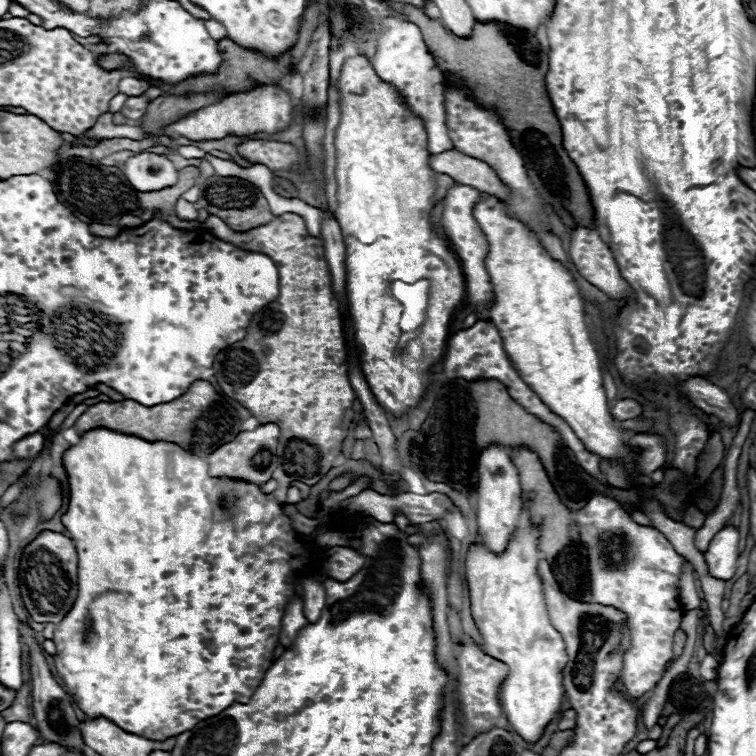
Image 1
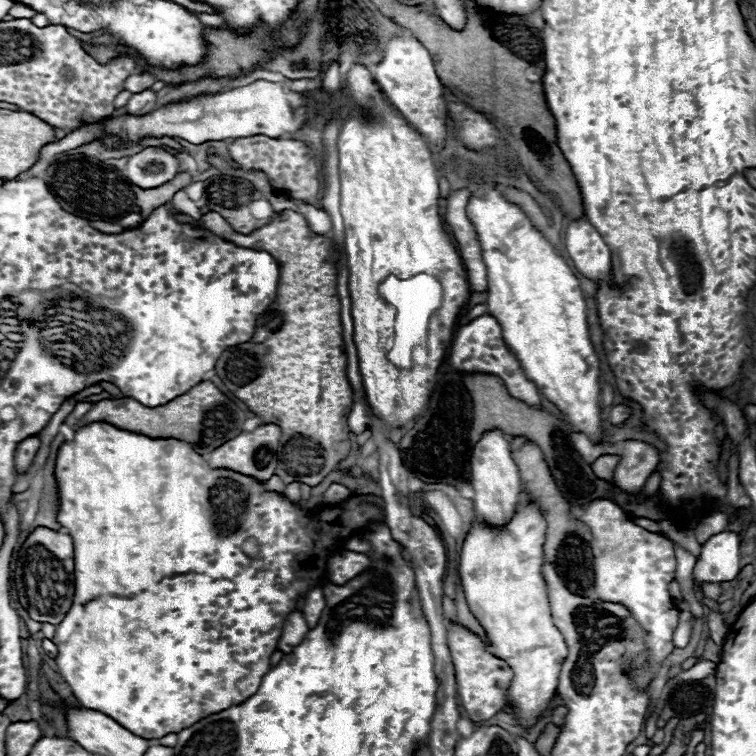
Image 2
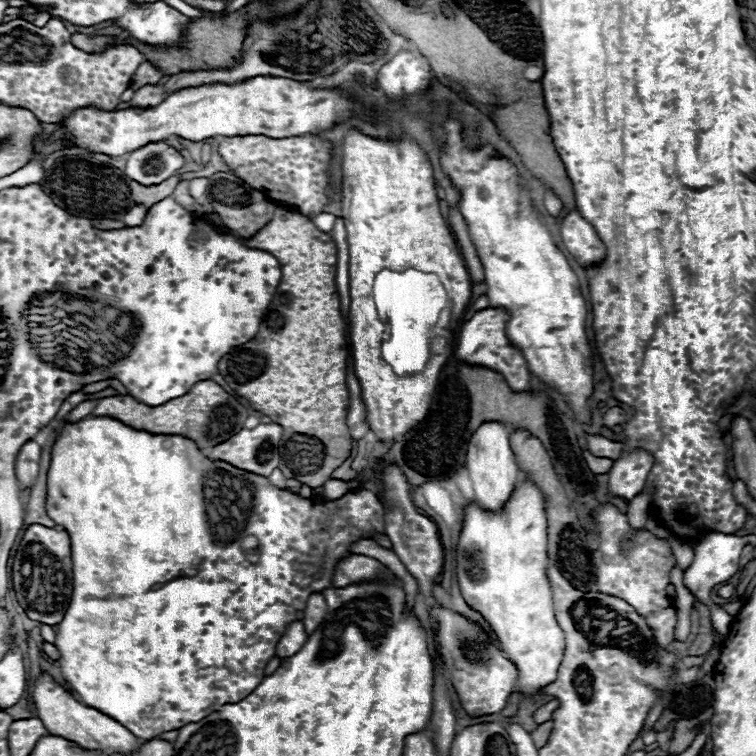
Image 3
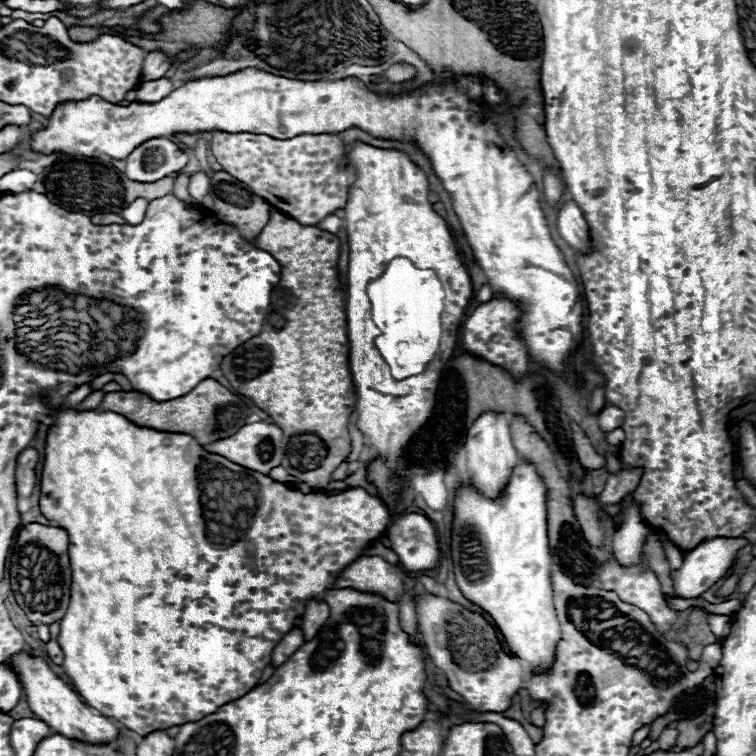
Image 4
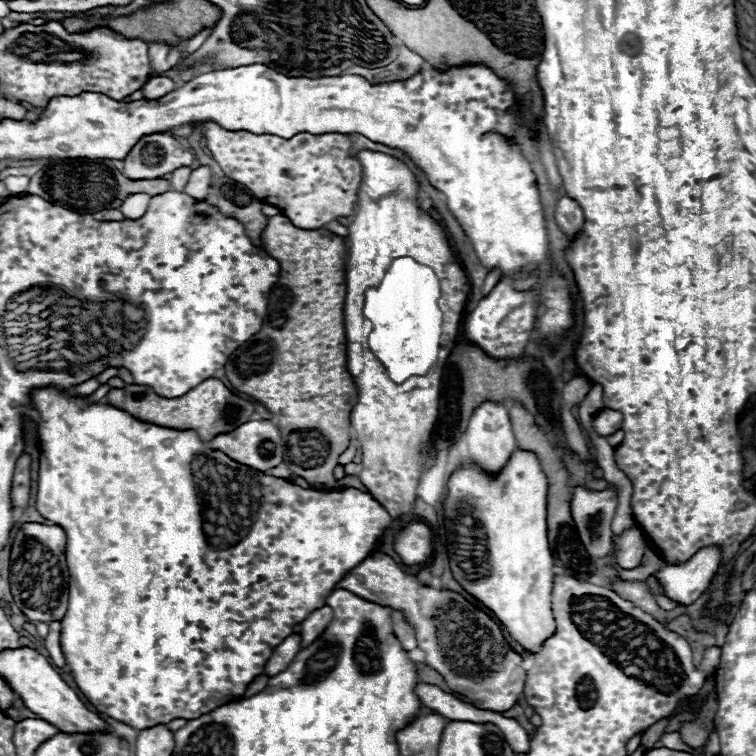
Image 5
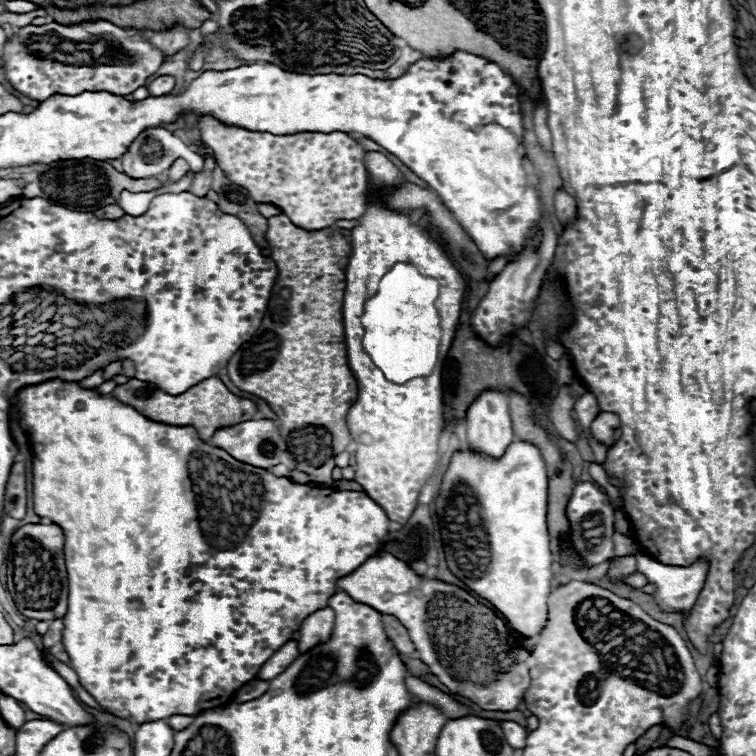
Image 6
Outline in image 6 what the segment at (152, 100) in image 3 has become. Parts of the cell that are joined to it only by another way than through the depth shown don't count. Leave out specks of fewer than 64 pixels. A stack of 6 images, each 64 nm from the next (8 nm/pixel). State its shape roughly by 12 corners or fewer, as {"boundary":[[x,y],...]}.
{"boundary":[[172,76],[152,80],[148,88],[150,96],[170,94],[176,80]]}

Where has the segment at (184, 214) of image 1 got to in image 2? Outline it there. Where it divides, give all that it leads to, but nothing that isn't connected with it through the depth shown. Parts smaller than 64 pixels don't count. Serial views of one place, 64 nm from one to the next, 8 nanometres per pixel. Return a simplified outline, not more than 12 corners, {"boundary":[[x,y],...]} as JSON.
{"boundary":[[186,190],[176,192],[174,206],[182,214],[200,218],[200,210],[186,196]]}

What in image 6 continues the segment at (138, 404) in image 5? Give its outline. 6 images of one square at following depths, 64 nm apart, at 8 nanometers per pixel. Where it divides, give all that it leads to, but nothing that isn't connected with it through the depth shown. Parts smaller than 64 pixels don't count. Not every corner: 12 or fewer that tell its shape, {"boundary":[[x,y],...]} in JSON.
{"boundary":[[132,378],[112,396],[142,416],[194,426],[208,442],[218,428],[246,422],[256,404],[220,378],[180,396]]}

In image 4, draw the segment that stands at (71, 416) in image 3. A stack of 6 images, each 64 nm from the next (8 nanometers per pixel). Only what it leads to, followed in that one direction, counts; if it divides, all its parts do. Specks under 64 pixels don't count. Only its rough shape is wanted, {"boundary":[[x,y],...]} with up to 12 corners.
{"boundary":[[93,391],[77,407],[89,411],[101,403],[104,392]]}

